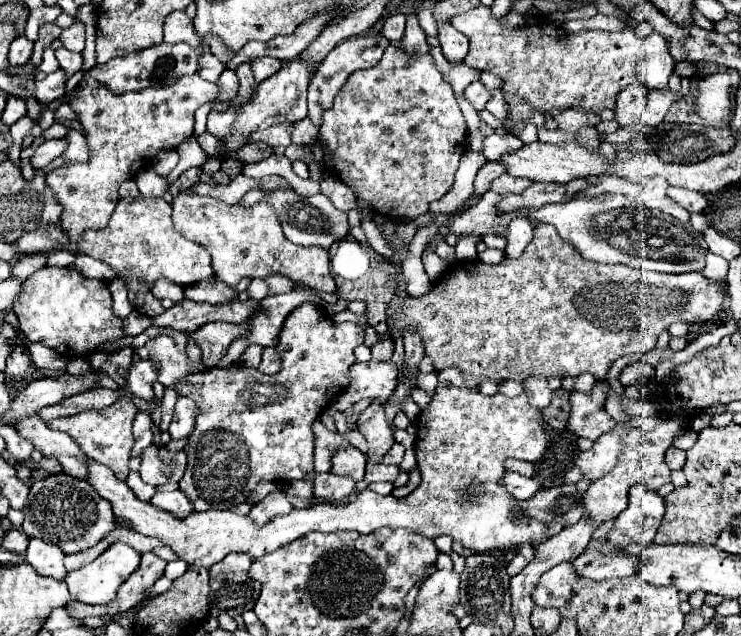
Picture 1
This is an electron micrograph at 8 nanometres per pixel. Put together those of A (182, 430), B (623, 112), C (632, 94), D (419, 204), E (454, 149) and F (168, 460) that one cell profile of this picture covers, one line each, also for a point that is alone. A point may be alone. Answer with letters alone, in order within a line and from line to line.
A
B C
D E
F

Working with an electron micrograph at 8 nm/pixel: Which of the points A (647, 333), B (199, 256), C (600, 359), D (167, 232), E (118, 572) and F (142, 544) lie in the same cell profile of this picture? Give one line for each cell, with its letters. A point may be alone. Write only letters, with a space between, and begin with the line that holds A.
A C
B D
E
F

